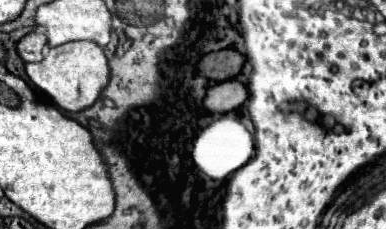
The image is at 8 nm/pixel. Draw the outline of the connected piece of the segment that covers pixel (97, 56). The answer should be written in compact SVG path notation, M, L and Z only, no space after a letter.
M67 42L63 46L49 48L41 62L25 64L25 72L39 90L49 94L53 102L67 112L79 112L91 106L101 96L101 90L109 80L109 66L103 48L93 42Z

